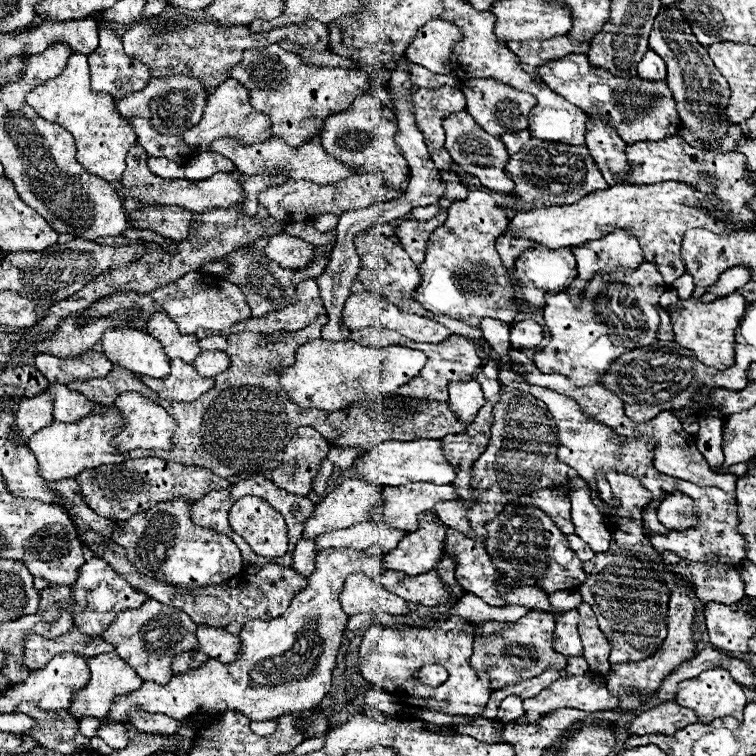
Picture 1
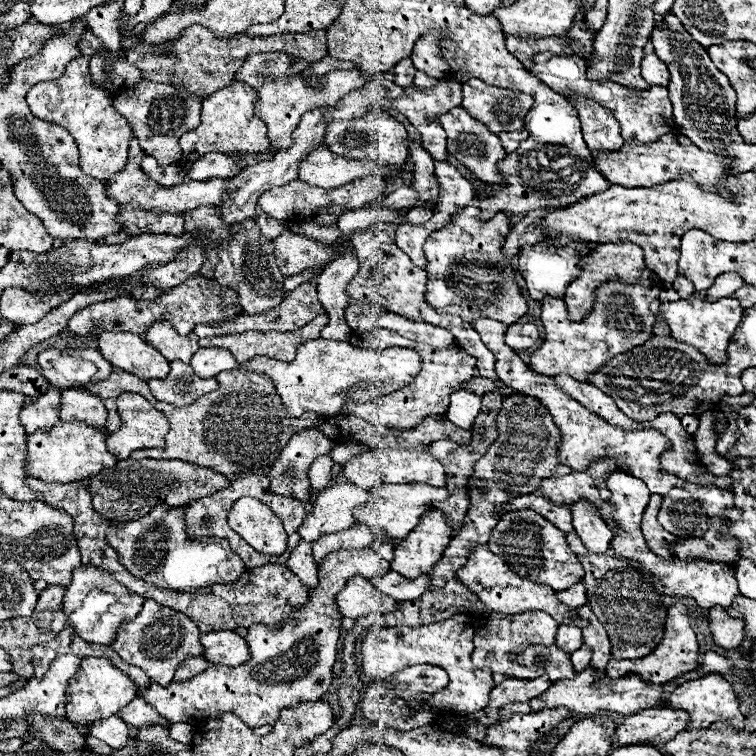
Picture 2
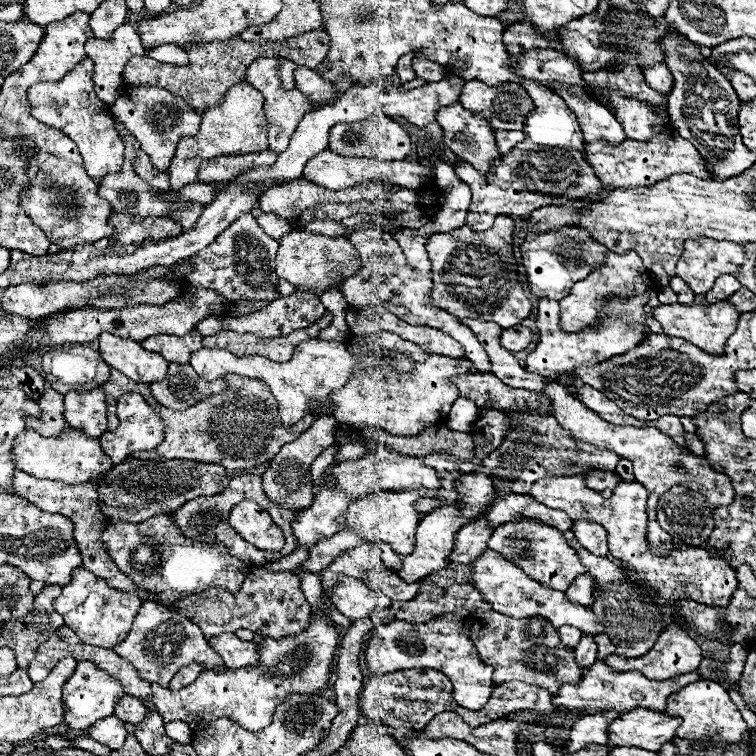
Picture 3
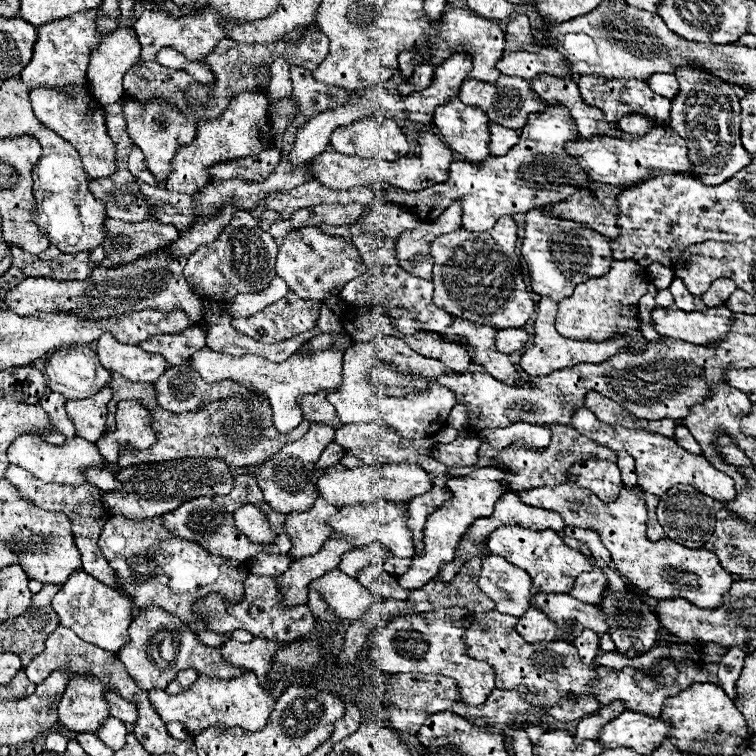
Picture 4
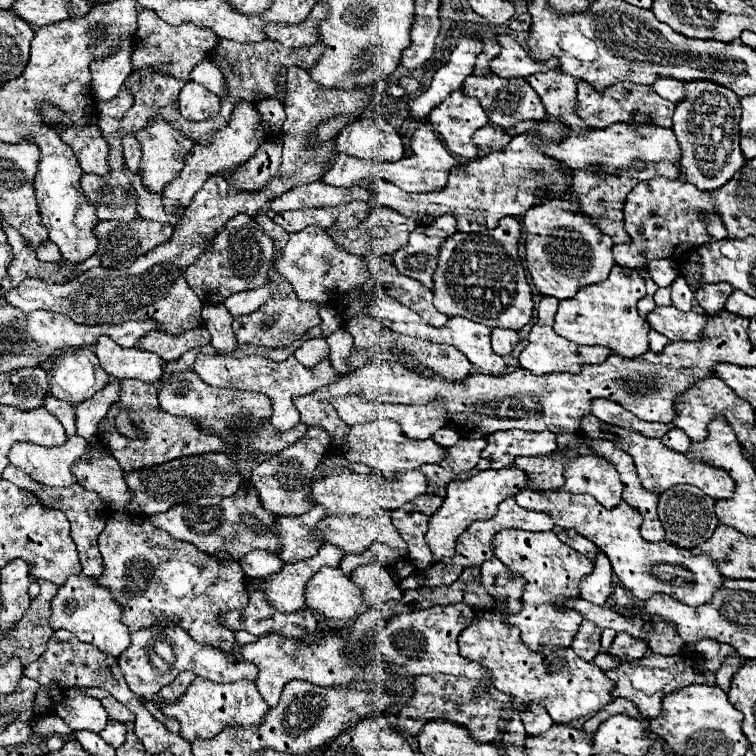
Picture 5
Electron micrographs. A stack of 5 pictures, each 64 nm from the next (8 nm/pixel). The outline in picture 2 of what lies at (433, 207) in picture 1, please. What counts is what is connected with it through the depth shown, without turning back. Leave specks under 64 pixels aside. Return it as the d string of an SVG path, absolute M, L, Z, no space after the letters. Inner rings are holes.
M412 208L412 210L408 210L408 214L406 214L406 222L410 222L410 224L424 224L426 220L430 220L432 218L432 210L428 210L428 208Z

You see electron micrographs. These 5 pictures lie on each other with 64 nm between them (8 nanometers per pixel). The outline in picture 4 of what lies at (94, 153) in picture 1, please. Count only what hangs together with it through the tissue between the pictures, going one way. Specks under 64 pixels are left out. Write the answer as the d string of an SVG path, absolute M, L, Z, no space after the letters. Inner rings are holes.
M88 82L80 86L64 86L62 90L54 88L34 88L30 92L30 102L36 118L48 126L50 130L56 130L64 140L72 142L76 150L82 156L84 170L90 178L104 178L116 172L116 144L112 142L106 120L104 120L104 108L102 104L90 94Z

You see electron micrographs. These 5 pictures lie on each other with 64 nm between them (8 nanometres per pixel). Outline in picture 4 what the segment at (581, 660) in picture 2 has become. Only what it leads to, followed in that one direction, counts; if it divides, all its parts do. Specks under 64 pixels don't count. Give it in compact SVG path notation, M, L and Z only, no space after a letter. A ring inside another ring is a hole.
M582 630L582 634L574 640L574 646L578 648L578 656L584 664L592 664L594 658L598 656L598 650L600 650L598 640L600 640L598 634L592 630Z

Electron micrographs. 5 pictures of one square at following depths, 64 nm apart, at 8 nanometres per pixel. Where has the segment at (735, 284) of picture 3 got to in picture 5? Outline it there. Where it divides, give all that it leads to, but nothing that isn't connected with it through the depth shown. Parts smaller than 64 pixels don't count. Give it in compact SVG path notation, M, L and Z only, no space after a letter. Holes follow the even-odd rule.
M720 282L716 284L704 284L698 292L696 292L696 300L698 304L708 312L708 314L716 314L720 310L724 310L724 302L728 300L728 296L732 294L732 286L728 283Z

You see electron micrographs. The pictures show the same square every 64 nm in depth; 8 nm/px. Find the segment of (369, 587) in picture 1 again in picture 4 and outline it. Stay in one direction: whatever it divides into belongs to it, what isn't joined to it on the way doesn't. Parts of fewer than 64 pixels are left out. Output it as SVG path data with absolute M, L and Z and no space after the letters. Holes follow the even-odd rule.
M330 570L328 574L316 578L312 588L318 590L326 604L344 620L358 620L374 602L382 602L380 598L372 596L358 580L346 576L340 570Z

